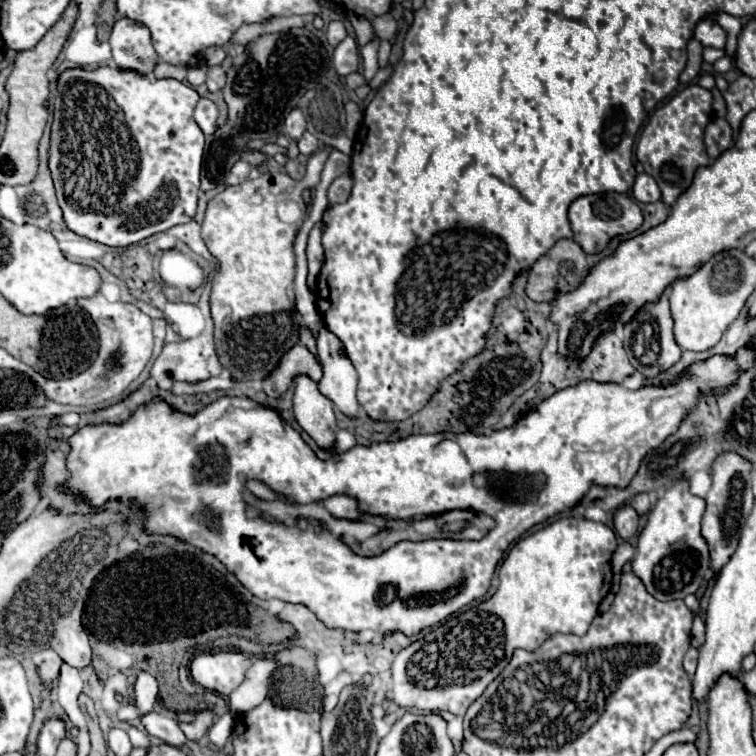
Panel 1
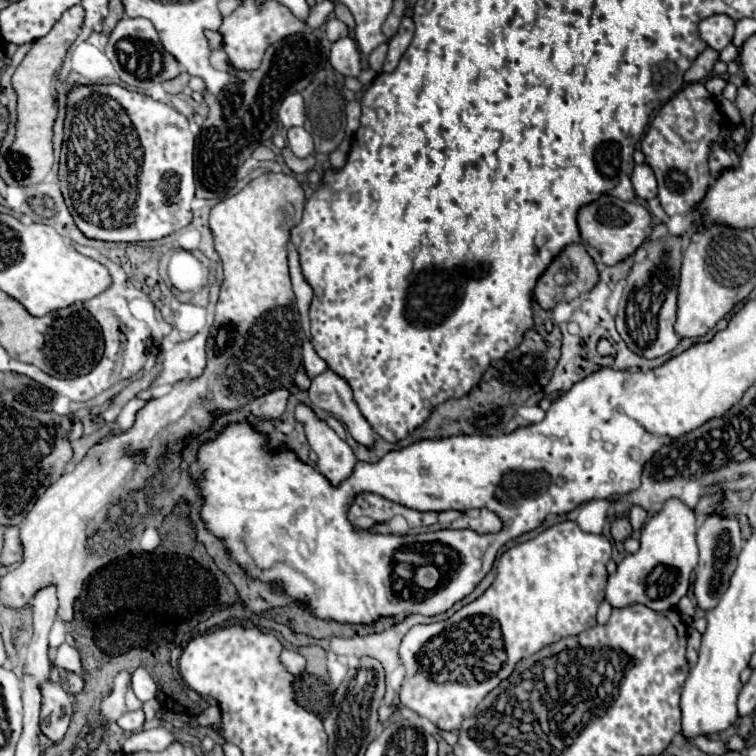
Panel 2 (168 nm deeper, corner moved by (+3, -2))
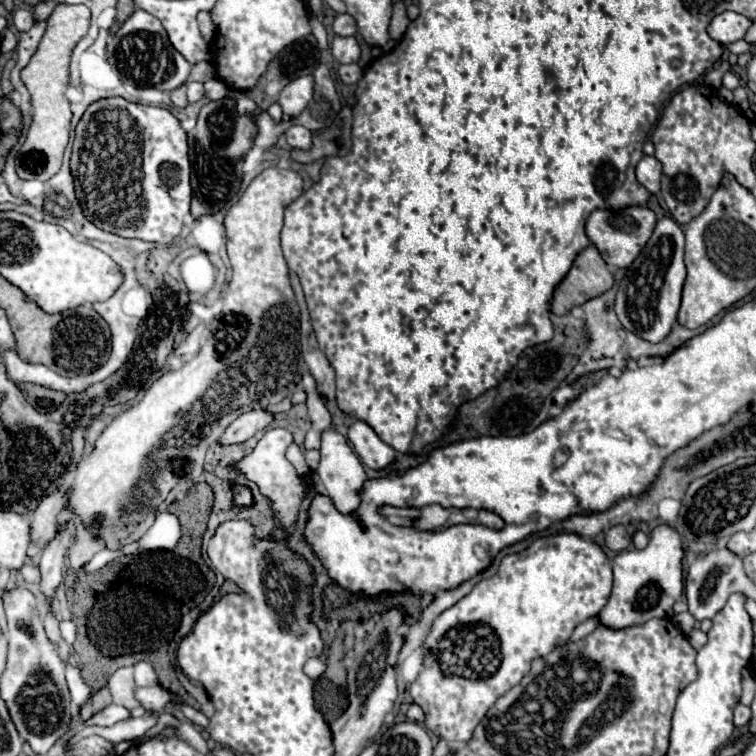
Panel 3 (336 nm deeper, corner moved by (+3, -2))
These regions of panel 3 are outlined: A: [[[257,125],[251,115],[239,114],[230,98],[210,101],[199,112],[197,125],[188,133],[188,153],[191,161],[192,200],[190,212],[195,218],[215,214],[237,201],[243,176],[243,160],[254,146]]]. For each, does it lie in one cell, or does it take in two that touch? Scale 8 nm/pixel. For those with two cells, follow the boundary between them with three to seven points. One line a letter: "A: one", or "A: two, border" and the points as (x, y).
A: one

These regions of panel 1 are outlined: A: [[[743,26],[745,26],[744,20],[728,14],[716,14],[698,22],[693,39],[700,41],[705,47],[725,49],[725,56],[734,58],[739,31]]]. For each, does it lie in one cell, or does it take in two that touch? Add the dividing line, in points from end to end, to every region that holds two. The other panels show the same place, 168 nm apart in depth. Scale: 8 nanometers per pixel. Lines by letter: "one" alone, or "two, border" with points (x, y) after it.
A: two, border (710, 18), (714, 19), (726, 33), (725, 48)

